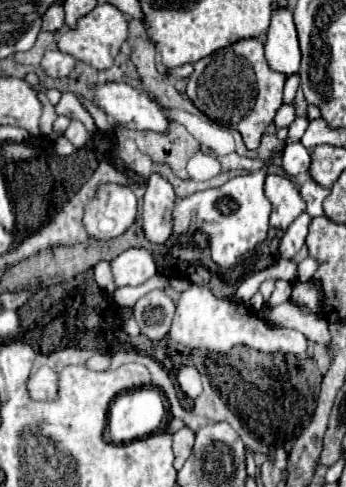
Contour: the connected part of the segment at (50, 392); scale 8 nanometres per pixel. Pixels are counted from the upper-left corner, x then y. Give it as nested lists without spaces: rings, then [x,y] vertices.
[[[42,366],[38,372],[34,372],[30,376],[28,390],[34,400],[54,400],[56,398],[56,384],[58,384],[56,372],[50,370],[48,366]]]

